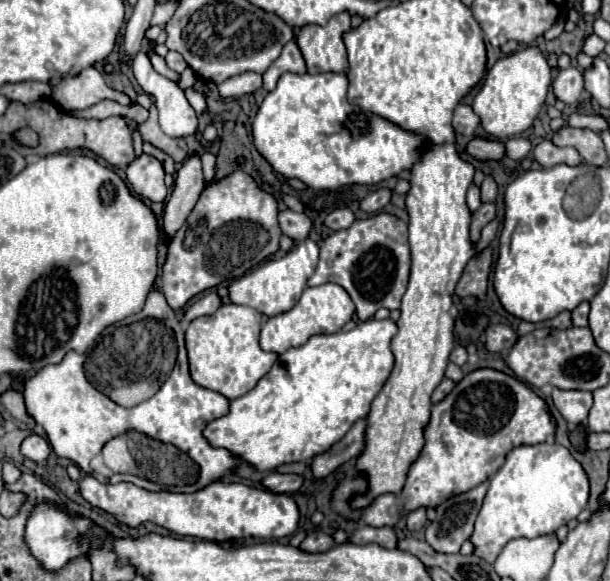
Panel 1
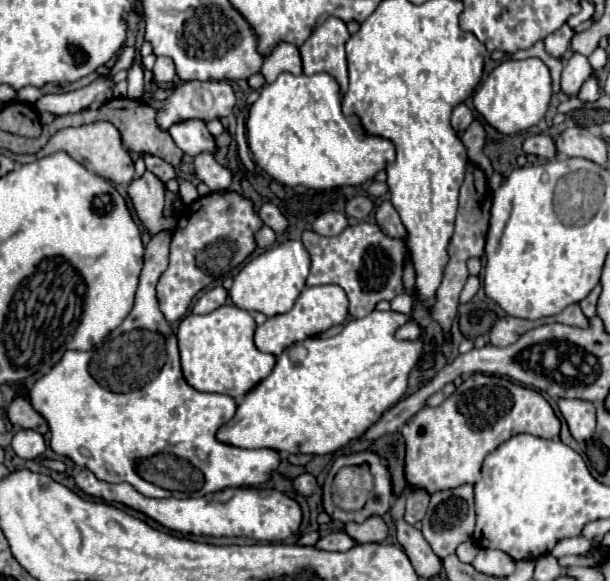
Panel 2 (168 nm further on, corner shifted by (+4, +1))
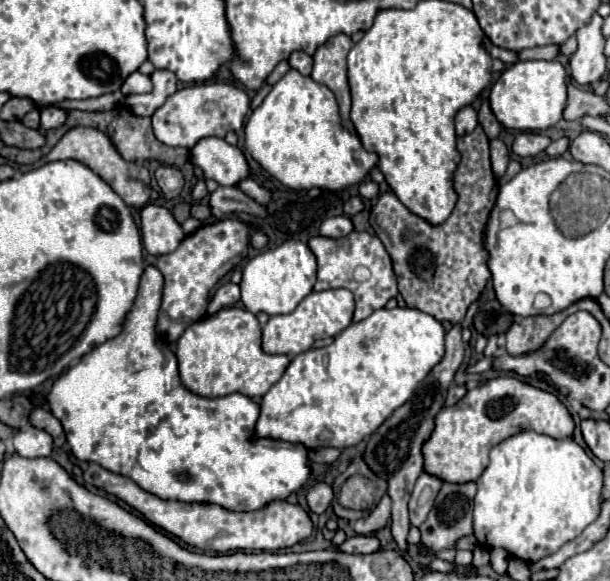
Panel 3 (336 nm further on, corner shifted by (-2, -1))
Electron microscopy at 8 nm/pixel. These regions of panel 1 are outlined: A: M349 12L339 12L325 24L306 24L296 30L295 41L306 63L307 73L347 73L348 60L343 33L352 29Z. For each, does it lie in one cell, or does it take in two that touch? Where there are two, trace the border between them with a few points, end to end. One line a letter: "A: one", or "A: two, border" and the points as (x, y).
A: one

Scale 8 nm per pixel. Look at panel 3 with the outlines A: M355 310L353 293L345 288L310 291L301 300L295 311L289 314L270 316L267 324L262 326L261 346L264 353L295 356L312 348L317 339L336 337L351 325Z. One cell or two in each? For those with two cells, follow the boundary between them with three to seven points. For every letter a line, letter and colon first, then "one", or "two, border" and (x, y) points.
A: one

